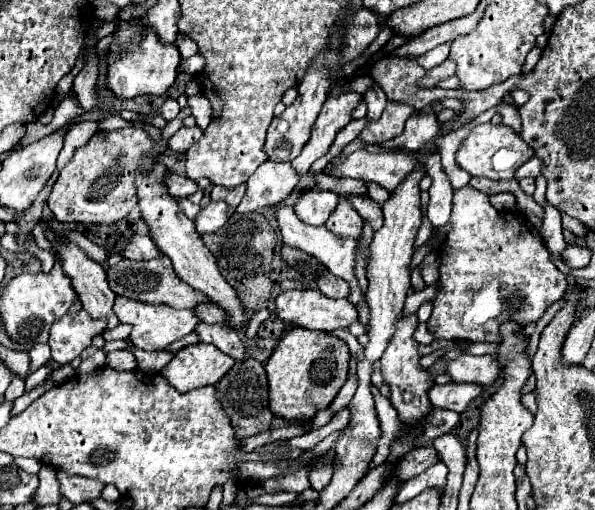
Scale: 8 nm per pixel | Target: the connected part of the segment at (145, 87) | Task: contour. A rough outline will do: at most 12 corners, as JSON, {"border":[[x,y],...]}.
{"border":[[140,21],[114,31],[108,89],[164,95],[178,77],[176,45]]}

